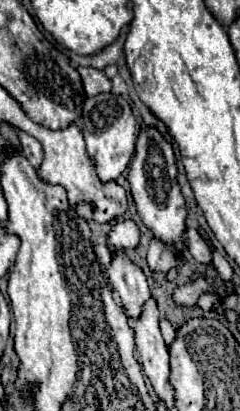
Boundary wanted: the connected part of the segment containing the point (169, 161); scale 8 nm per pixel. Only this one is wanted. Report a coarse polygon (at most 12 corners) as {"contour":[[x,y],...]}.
{"contour":[[137,135],[129,187],[155,237],[183,247],[185,201],[173,145]]}

